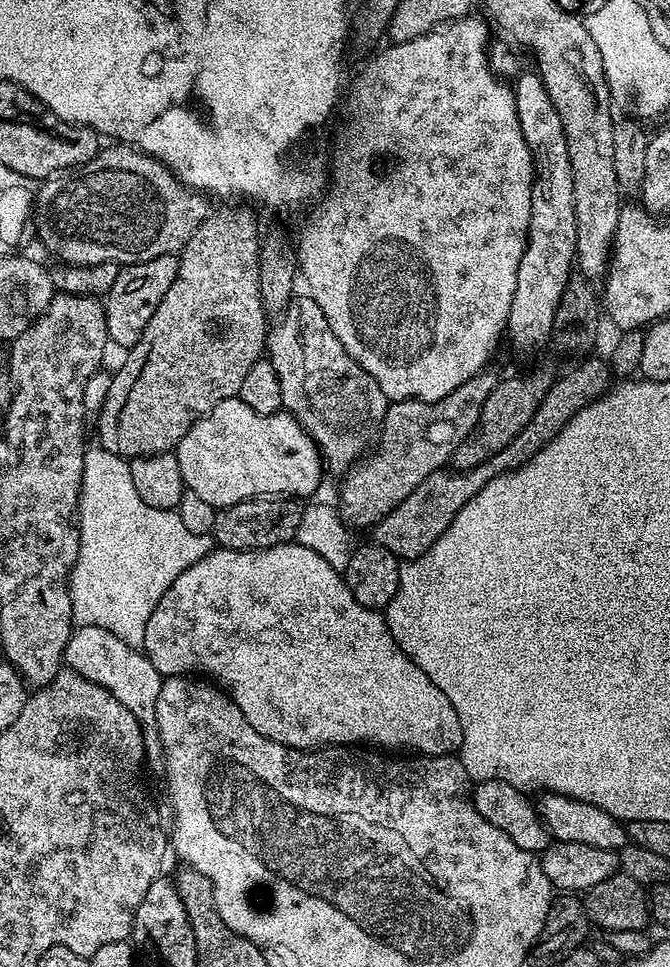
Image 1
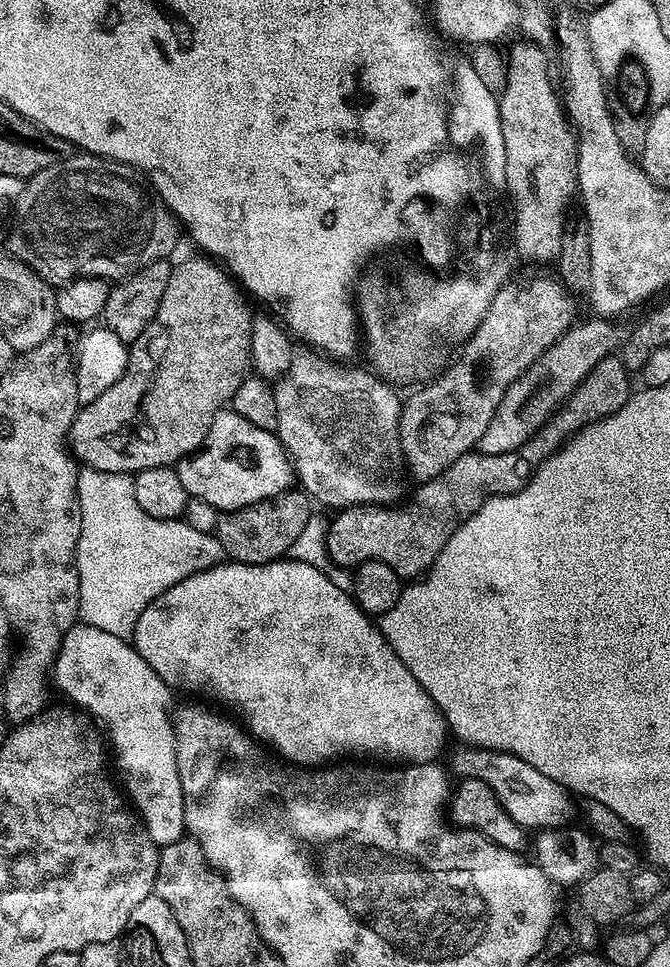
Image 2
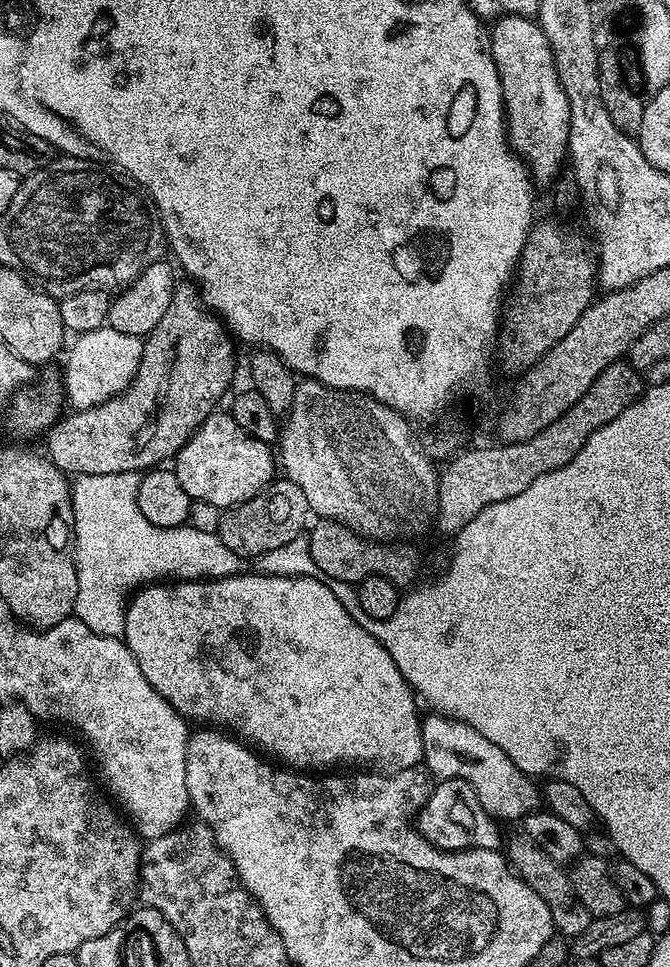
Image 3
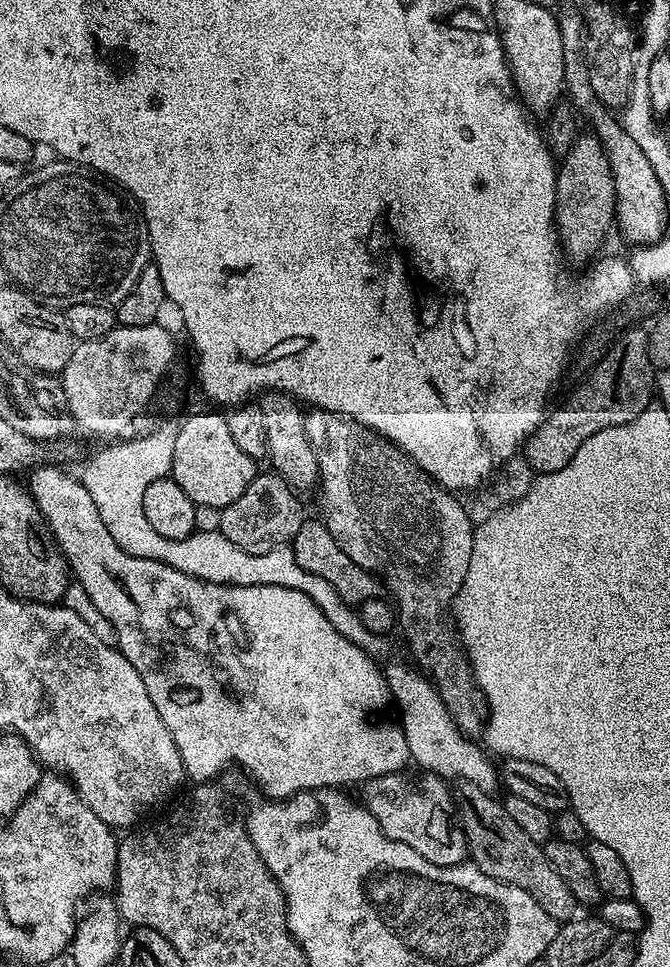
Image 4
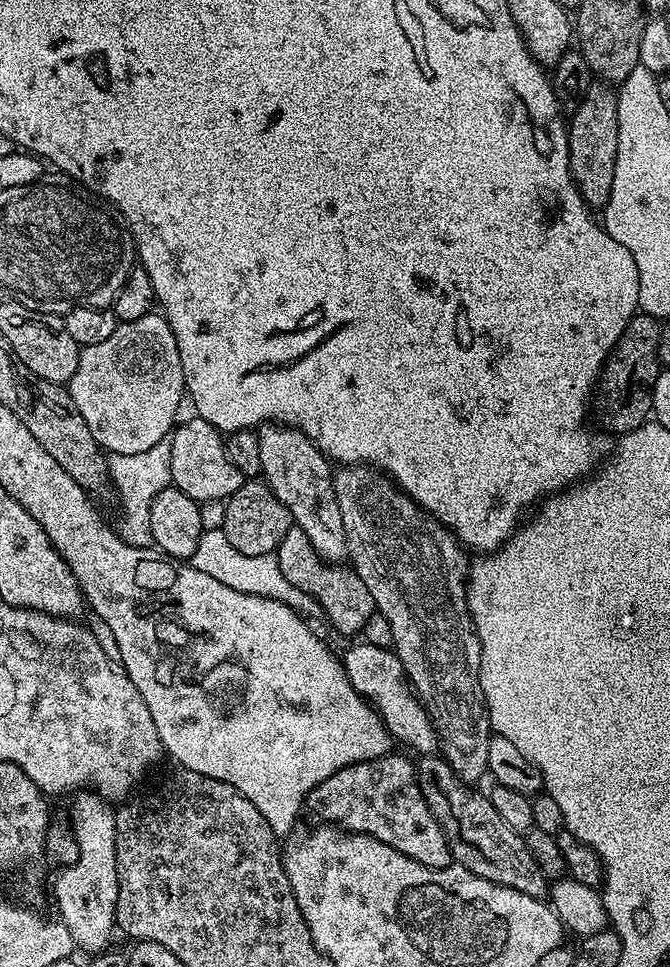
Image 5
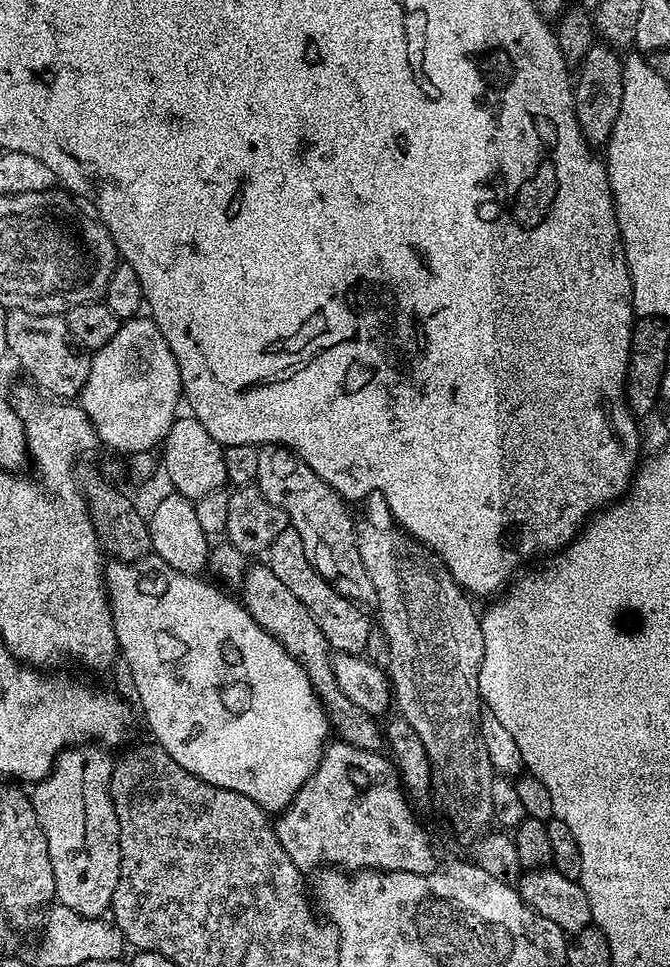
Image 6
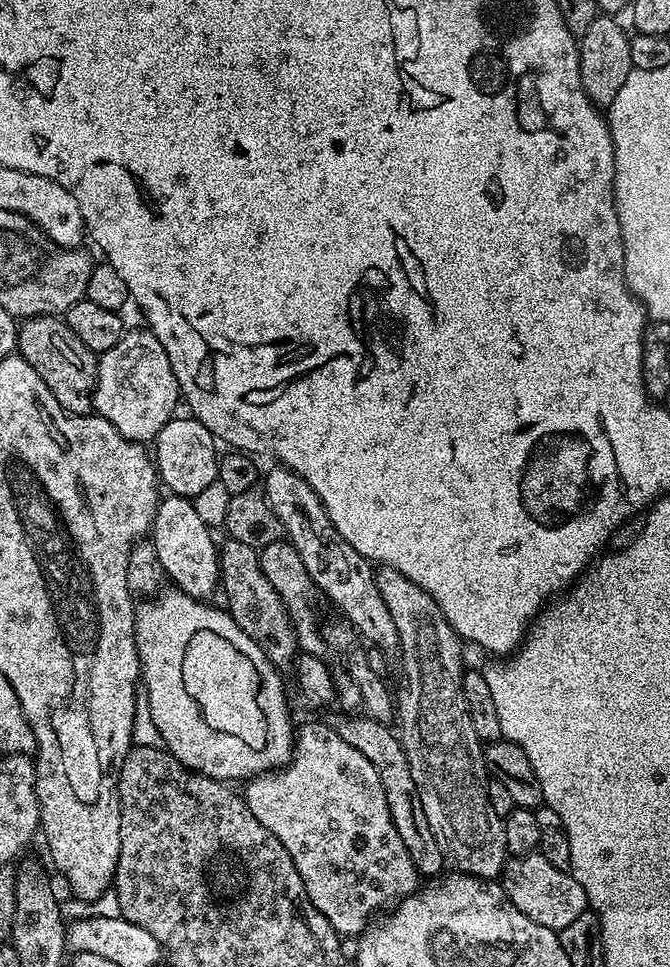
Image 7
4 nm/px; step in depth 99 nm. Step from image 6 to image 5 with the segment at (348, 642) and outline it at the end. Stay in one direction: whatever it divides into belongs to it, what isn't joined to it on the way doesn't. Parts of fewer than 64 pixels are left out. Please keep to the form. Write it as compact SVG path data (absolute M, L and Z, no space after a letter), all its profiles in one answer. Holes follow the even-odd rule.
M292 527L286 530L286 538L277 546L274 553L278 562L278 570L287 578L293 586L298 586L298 590L304 590L318 602L321 613L332 623L332 628L336 632L341 632L344 636L359 637L363 633L370 614L377 612L376 603L366 590L366 586L358 578L358 574L352 571L351 567L338 564L329 564L323 560L310 546L310 538L301 528Z

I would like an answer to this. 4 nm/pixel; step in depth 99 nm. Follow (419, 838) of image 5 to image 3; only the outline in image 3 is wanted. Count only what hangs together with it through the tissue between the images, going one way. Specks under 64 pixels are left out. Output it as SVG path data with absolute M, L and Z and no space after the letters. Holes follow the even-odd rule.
M440 780L420 809L419 819L420 835L425 836L435 848L441 848L443 852L461 852L464 848L499 849L501 847L501 825L484 809L480 795L473 790L470 782Z

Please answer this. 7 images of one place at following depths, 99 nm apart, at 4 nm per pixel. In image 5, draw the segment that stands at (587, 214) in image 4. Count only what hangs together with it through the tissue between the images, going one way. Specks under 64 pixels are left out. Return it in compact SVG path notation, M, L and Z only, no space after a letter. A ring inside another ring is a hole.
M593 82L581 98L580 103L571 109L568 126L568 153L570 154L570 174L572 181L580 189L582 198L593 210L603 209L608 201L610 186L614 182L614 162L618 150L618 92L613 85L607 82Z

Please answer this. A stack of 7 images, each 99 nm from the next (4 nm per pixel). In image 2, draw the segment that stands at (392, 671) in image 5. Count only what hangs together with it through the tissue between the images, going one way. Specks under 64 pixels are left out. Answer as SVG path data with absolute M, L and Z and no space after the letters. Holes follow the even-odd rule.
M480 750L465 762L464 768L469 777L486 782L490 790L498 798L510 818L518 822L526 830L543 830L546 828L562 828L573 823L572 800L573 793L564 788L554 778L546 778L539 770L534 770L522 758L511 756L508 752Z

